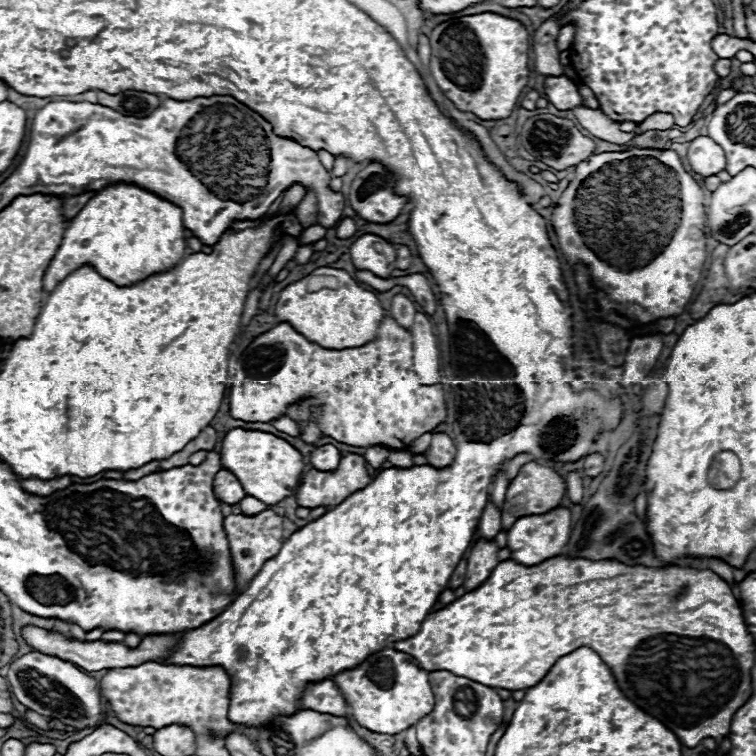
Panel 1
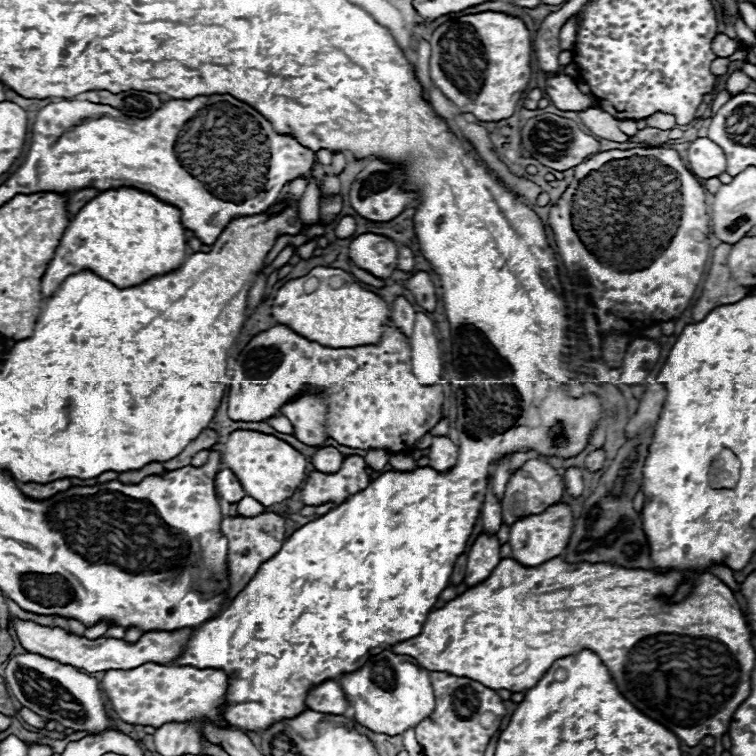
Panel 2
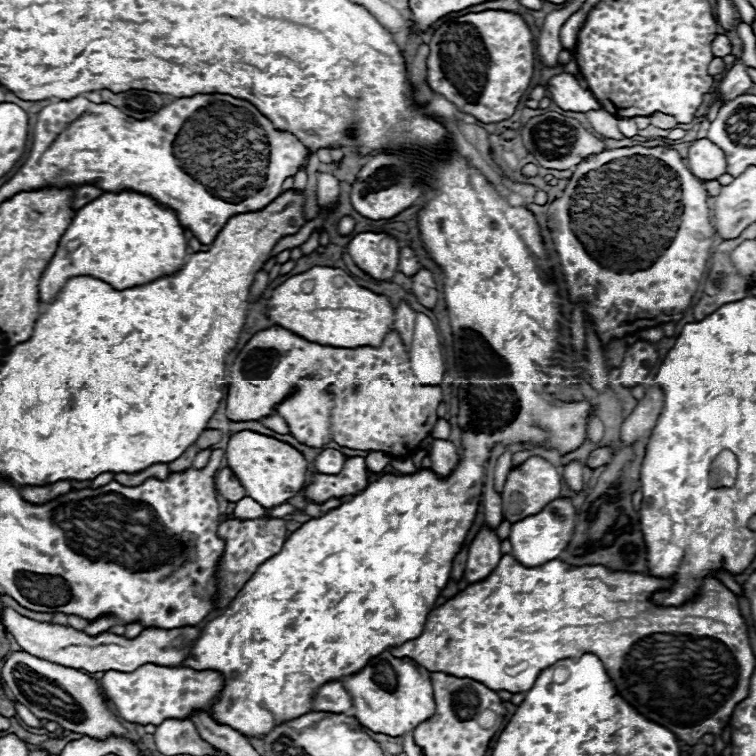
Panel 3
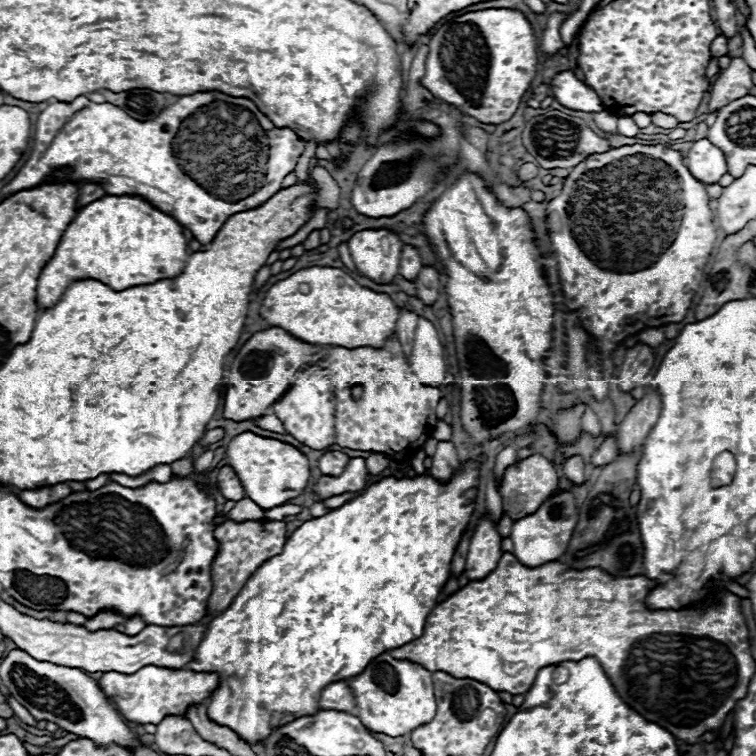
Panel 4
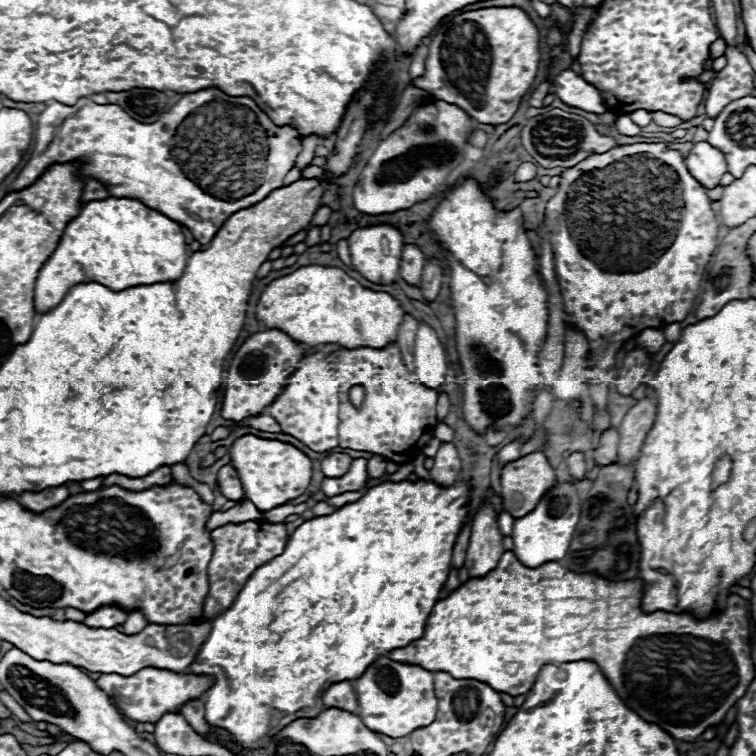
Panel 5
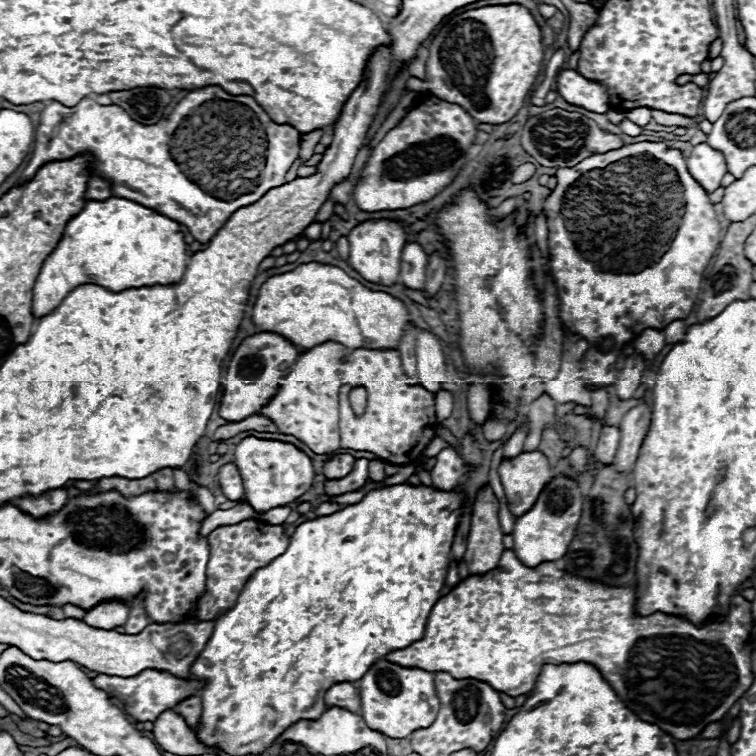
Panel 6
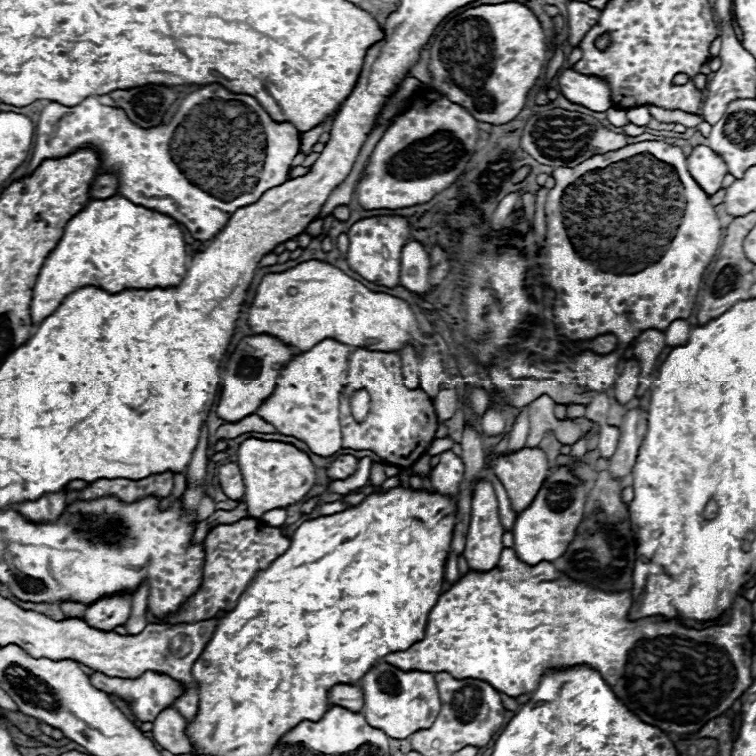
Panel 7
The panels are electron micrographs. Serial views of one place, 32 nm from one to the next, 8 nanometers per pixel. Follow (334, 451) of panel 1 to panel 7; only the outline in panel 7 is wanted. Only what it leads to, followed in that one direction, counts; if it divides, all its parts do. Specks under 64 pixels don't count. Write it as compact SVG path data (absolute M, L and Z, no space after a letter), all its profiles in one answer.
M340 454L332 460L332 464L326 468L326 474L328 478L332 480L344 480L348 478L350 474L354 474L356 470L356 464L358 464L358 458L350 456L350 454Z

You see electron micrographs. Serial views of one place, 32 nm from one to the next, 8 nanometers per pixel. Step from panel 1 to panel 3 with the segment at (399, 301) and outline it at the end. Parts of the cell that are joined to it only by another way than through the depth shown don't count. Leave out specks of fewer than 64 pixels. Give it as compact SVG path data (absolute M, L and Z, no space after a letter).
M400 300L394 308L394 328L400 332L408 350L410 350L410 344L412 344L414 322L416 322L416 312L404 300Z

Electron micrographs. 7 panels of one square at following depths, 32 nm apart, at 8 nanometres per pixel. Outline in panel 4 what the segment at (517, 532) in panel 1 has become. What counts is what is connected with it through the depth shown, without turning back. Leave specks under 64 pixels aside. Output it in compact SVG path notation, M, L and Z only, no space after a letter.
M570 490L556 494L554 498L544 502L538 508L538 512L514 522L512 532L510 532L510 538L514 544L512 554L518 558L520 564L530 566L530 568L542 566L550 560L558 560L564 554L564 550L568 548L568 542L576 528L576 520L578 520L578 508L576 508L574 494Z

